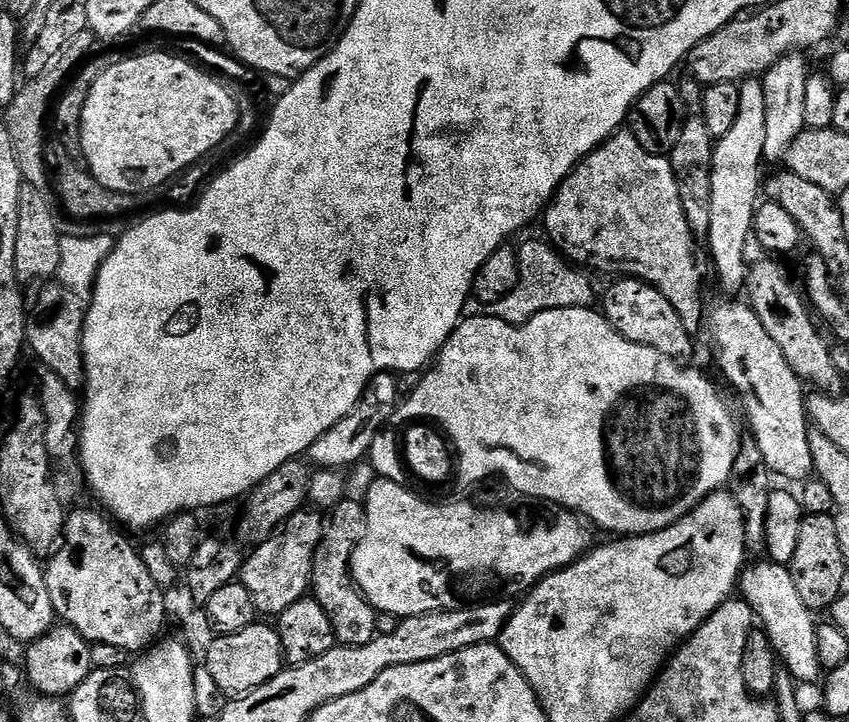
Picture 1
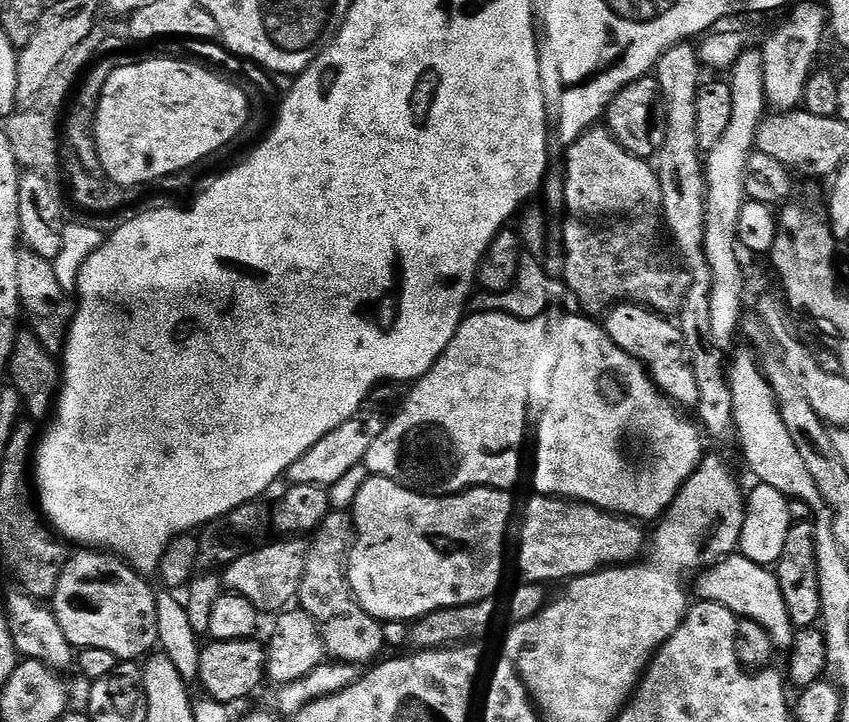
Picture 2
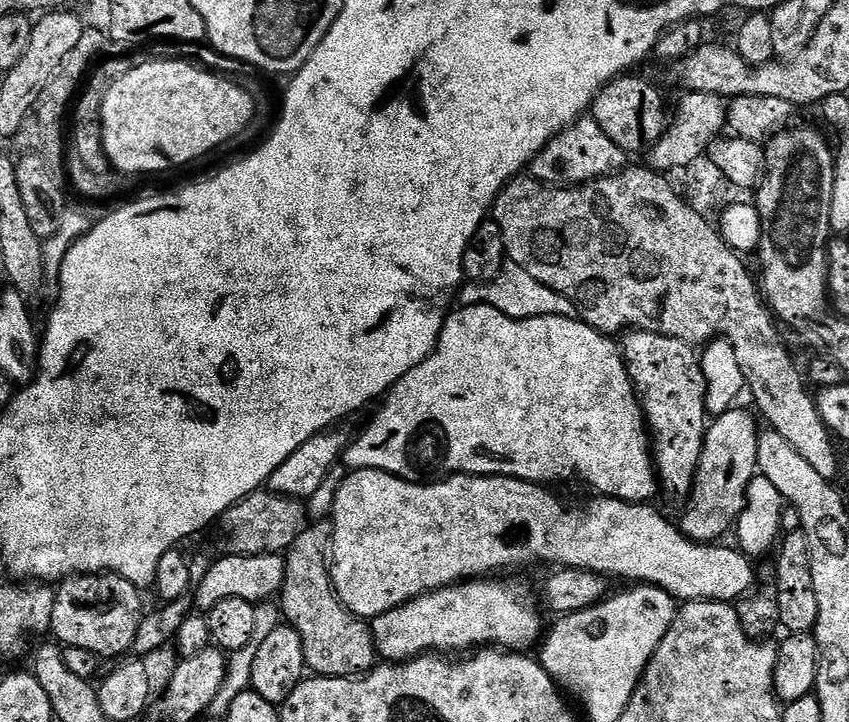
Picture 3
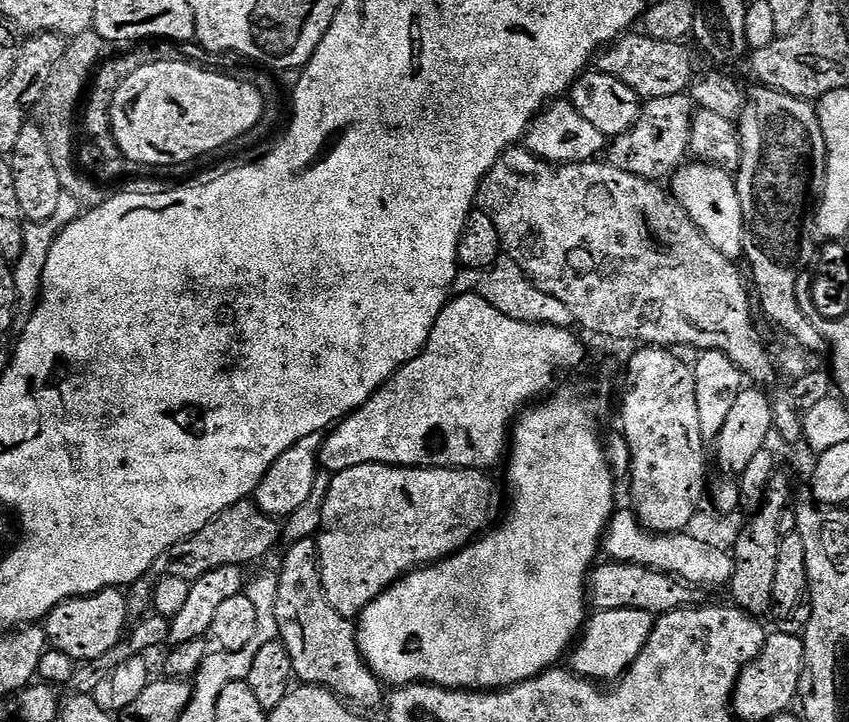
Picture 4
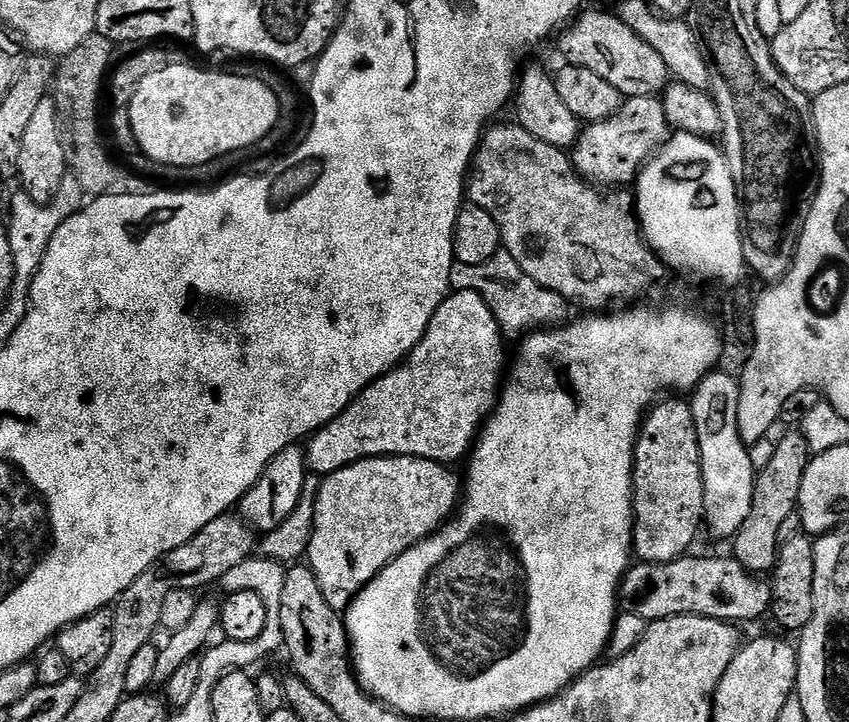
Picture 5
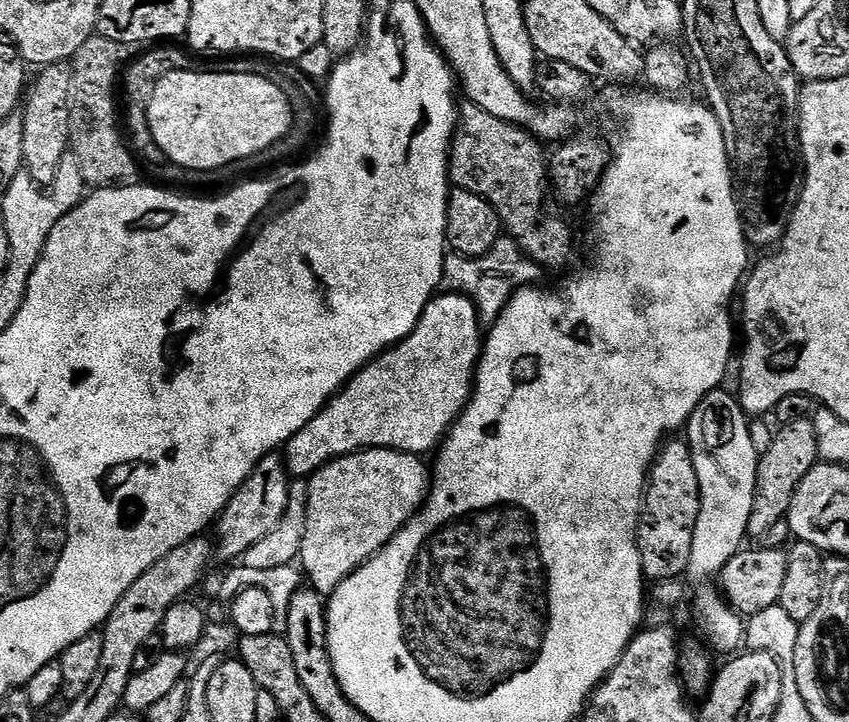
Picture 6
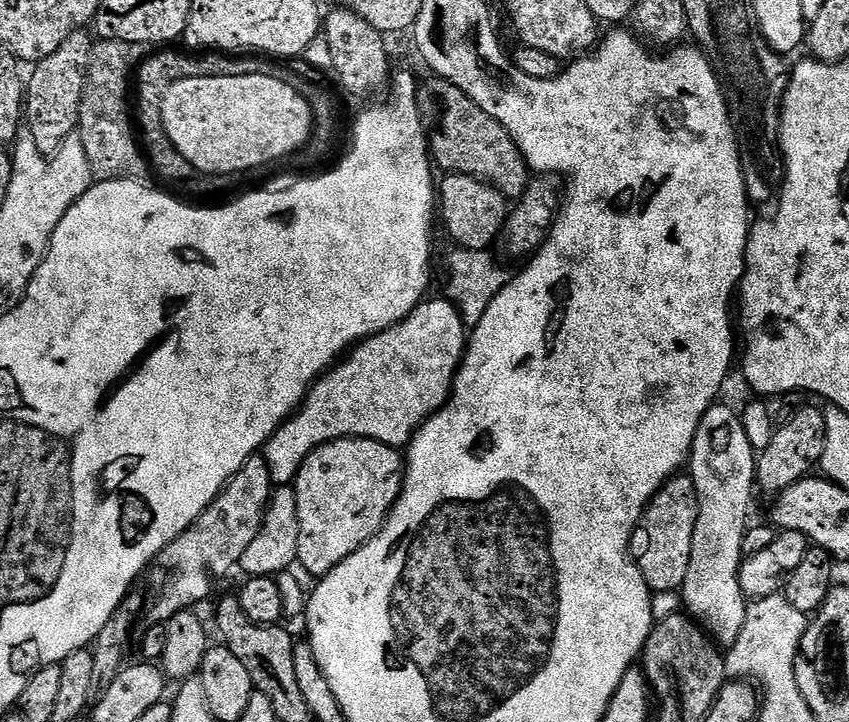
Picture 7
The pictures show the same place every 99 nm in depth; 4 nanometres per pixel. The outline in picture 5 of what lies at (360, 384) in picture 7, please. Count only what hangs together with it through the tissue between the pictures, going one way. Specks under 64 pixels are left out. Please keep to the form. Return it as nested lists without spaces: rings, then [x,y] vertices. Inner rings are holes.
[[[453,291],[440,303],[434,318],[430,318],[426,334],[409,356],[391,372],[378,377],[326,427],[312,433],[306,444],[309,473],[316,475],[317,472],[317,477],[323,478],[371,456],[417,456],[447,465],[451,465],[452,460],[463,461],[469,455],[484,421],[496,407],[506,372],[504,339],[506,336],[501,323],[477,293]]]

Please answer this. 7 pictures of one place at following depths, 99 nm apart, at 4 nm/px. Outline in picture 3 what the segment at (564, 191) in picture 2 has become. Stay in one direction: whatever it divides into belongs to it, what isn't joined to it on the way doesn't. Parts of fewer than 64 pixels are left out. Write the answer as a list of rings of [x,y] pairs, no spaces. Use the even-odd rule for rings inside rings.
[[[592,122],[589,123],[588,134],[576,124],[553,136],[546,142],[543,156],[533,159],[529,163],[528,170],[532,178],[540,183],[576,186],[621,171],[627,165],[626,160],[628,160],[627,153],[607,138],[605,132]]]

